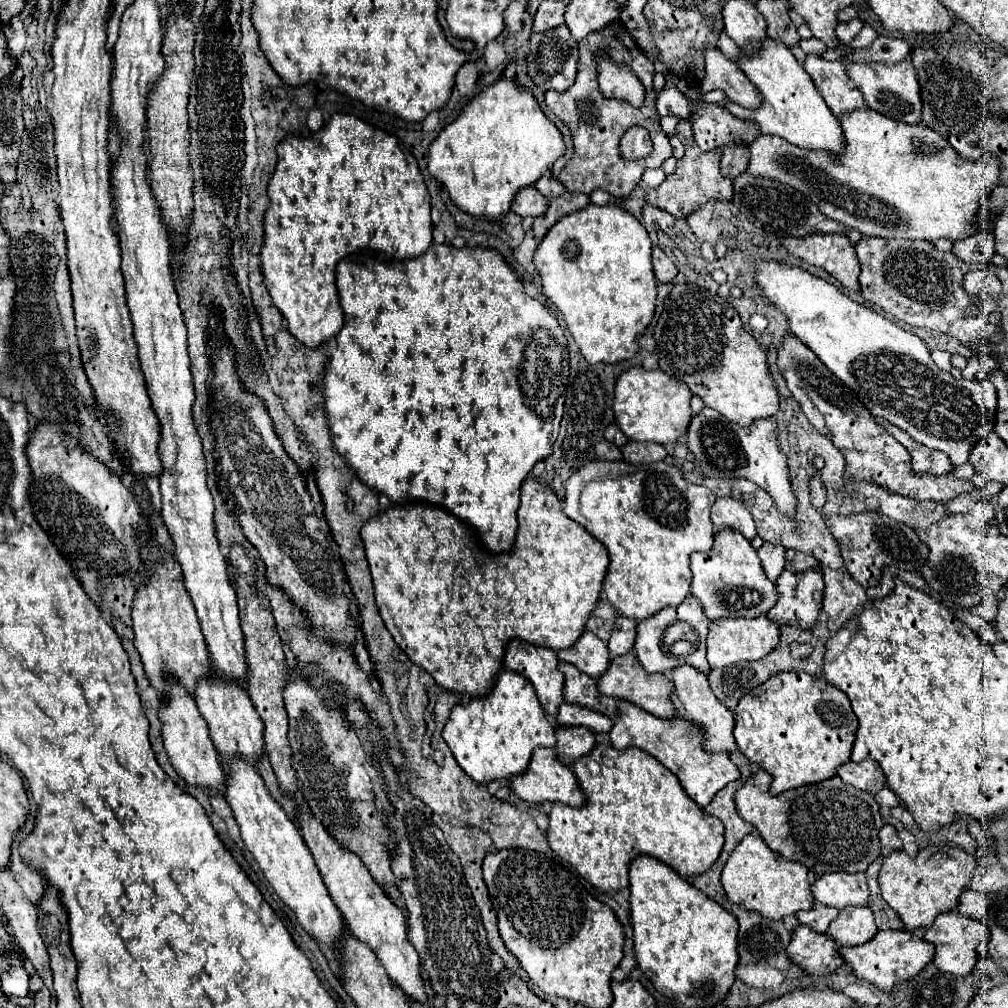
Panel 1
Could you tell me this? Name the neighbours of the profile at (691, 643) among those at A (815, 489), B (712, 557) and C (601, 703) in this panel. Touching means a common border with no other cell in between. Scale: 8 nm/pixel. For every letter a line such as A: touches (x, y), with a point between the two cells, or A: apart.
A: apart
B: touches (702, 606)
C: apart

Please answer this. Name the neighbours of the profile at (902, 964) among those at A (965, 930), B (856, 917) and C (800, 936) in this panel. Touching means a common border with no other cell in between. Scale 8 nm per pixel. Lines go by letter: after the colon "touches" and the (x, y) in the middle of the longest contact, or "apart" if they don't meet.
A: touches (933, 947)
B: touches (860, 944)
C: touches (840, 954)

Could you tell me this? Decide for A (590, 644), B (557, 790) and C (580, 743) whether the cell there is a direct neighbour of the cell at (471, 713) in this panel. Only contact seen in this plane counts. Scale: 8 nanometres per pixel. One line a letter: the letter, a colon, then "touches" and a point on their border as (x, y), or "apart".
A: apart
B: touches (529, 760)
C: touches (555, 737)

